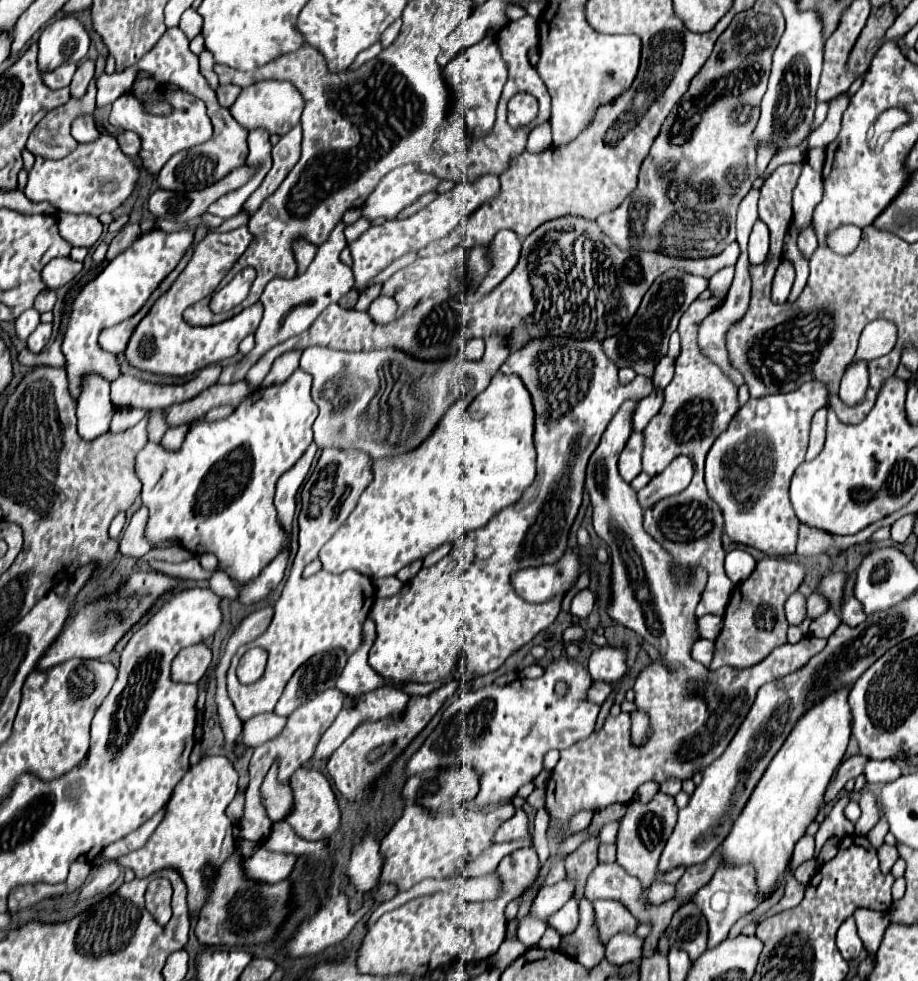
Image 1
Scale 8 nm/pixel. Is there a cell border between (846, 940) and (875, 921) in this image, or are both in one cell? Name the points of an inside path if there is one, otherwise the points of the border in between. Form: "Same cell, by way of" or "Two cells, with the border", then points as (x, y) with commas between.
Two cells, with the border (853, 917), (856, 920), (858, 935), (861, 937), (861, 940), (864, 944), (865, 954)

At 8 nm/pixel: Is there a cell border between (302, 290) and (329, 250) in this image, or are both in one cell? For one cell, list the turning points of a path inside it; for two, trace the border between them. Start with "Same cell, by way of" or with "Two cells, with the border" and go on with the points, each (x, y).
Same cell, by way of (324, 272)

